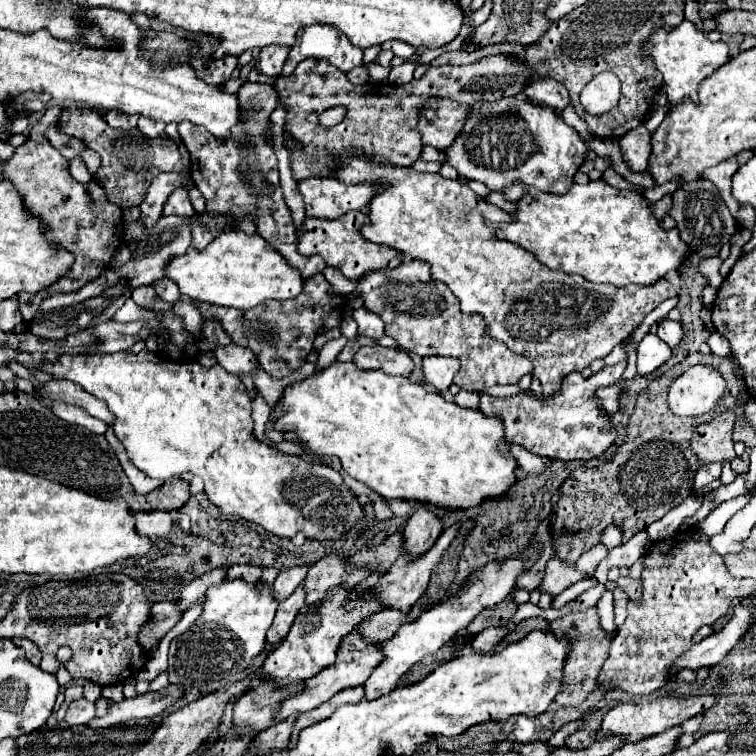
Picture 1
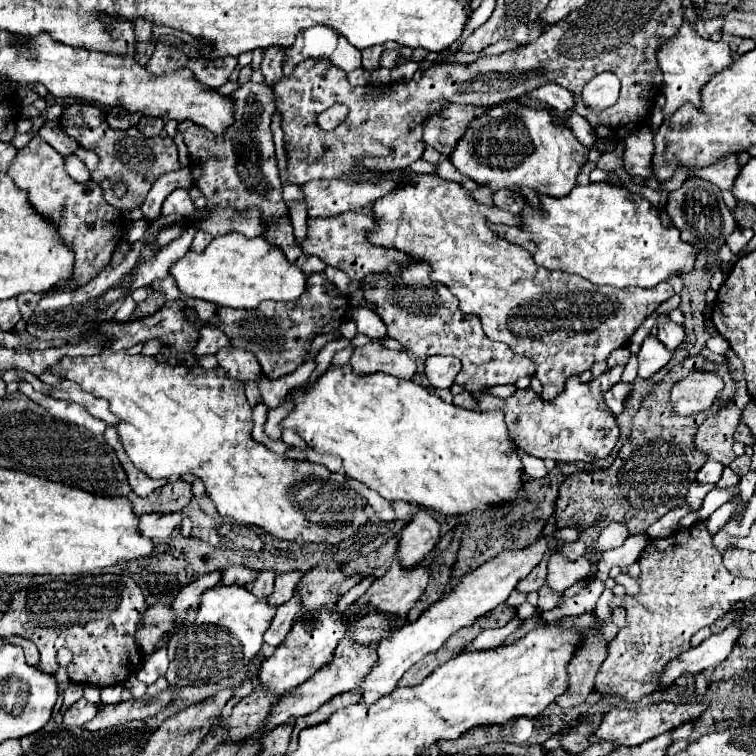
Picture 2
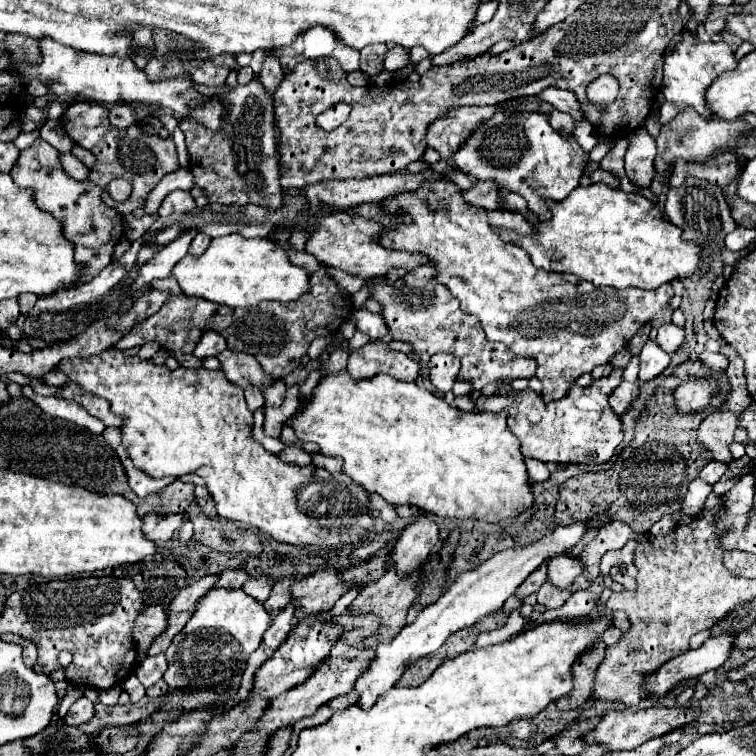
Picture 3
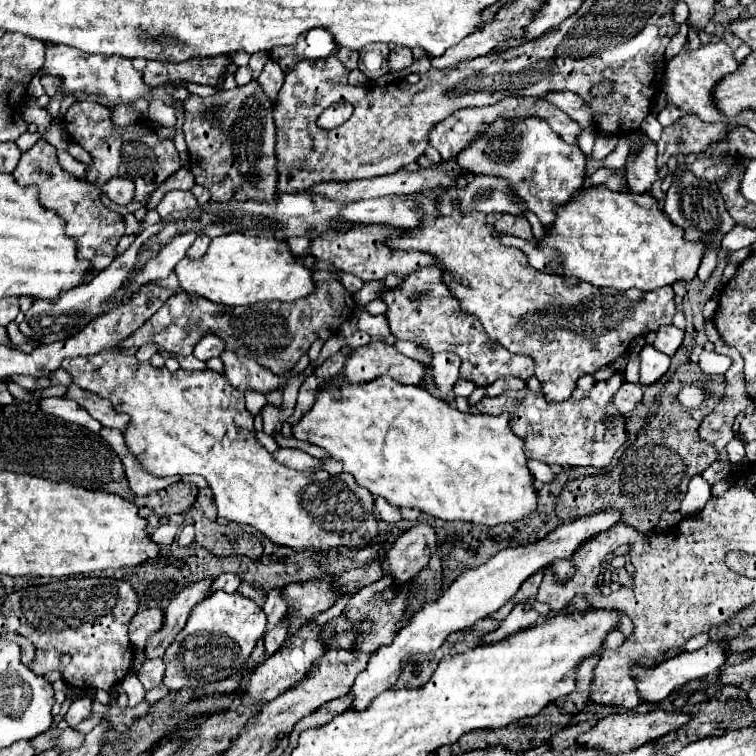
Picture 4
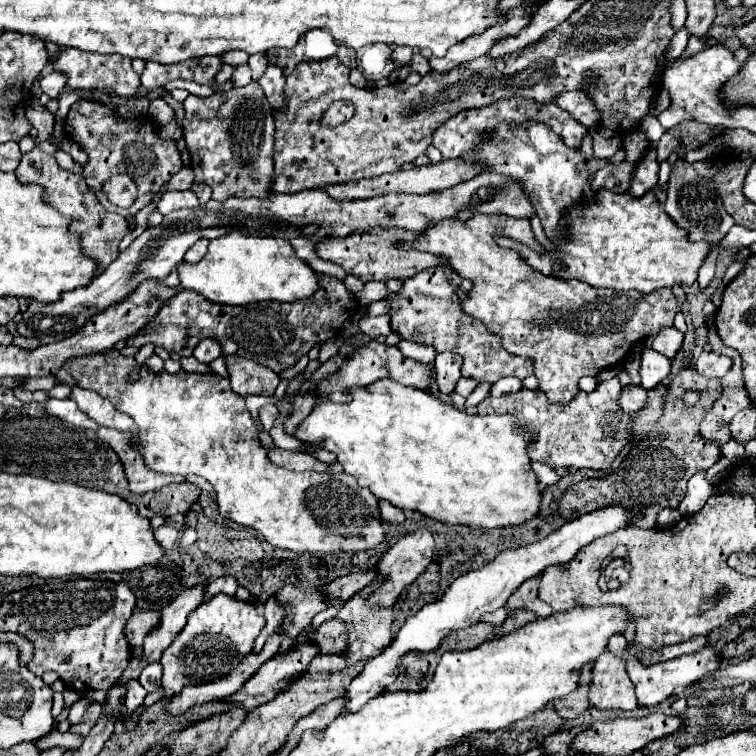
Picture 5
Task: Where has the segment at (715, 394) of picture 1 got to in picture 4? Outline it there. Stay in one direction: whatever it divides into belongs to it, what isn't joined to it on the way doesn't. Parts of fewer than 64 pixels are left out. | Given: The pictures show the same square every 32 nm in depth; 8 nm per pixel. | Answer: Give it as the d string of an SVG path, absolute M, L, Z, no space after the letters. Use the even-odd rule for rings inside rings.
M684 386L682 392L678 394L680 404L686 406L686 408L696 408L696 406L700 406L700 404L704 402L704 398L706 398L704 388L696 388L696 386Z

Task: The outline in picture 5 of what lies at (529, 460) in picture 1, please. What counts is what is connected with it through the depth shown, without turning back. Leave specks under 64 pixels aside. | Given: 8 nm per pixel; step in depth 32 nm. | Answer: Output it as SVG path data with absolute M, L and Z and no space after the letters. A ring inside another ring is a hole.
M532 462L532 470L536 472L542 486L552 486L552 484L556 484L560 480L556 470L552 470L552 468L548 468L548 466L540 464L540 462Z

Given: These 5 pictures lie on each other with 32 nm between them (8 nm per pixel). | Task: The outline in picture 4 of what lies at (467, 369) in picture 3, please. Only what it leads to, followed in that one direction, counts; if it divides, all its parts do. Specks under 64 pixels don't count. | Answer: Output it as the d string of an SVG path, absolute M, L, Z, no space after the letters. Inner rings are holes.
M428 266L412 276L406 276L396 290L386 290L380 300L388 304L390 330L398 340L410 340L422 348L436 352L454 352L462 358L462 376L476 382L476 386L492 384L504 376L530 378L534 376L534 364L528 356L510 354L502 344L486 336L484 326L474 316L460 310L458 298L450 292L448 284L442 280L444 270L440 266Z

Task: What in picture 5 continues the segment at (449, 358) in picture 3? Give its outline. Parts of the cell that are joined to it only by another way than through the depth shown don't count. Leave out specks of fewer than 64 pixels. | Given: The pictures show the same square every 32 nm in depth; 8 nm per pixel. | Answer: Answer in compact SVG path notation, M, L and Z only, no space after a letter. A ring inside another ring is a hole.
M454 352L436 354L434 370L436 370L436 384L438 384L440 392L444 392L444 394L452 394L454 392L456 382L462 376L460 368L462 368L462 360Z

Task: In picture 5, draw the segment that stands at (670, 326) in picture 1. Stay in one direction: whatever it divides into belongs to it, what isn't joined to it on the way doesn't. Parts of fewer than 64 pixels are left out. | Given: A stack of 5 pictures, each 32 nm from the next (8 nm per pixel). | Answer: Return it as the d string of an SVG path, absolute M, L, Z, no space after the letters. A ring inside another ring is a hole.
M664 328L664 332L660 332L654 342L652 342L652 350L664 354L666 358L674 360L674 356L678 354L680 346L682 346L682 340L684 340L684 334L678 332L676 328Z

